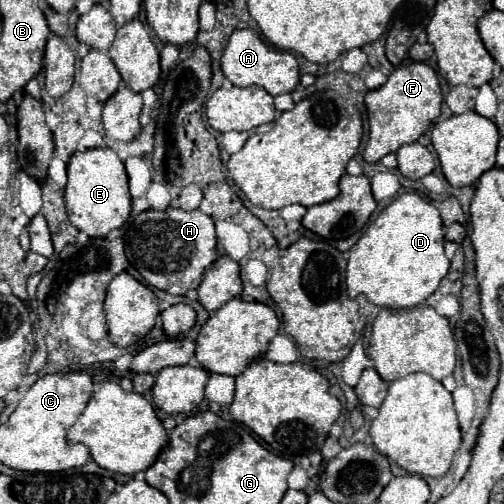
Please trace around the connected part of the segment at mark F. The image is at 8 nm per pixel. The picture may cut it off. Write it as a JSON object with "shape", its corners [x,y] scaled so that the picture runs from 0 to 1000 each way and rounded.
{"shape":[[[817,123],[786,133],[762,171],[734,179],[724,188],[732,268],[722,317],[750,321],[770,302],[786,302],[794,290],[825,282],[873,230],[879,202],[867,145],[849,127]]]}

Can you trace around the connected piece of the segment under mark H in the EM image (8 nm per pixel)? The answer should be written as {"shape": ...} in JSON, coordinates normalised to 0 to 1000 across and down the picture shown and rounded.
{"shape":[[[333,409],[329,417],[286,417],[262,429],[246,464],[250,512],[294,563],[337,583],[369,583],[389,556],[429,516],[425,440],[401,417],[361,417]]]}

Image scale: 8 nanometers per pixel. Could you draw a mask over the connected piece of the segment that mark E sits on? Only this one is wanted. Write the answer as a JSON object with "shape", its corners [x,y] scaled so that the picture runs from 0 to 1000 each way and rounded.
{"shape":[[[175,294],[151,302],[135,321],[135,361],[127,369],[139,440],[175,468],[210,468],[238,452],[258,425],[254,341],[234,306],[218,294]]]}

